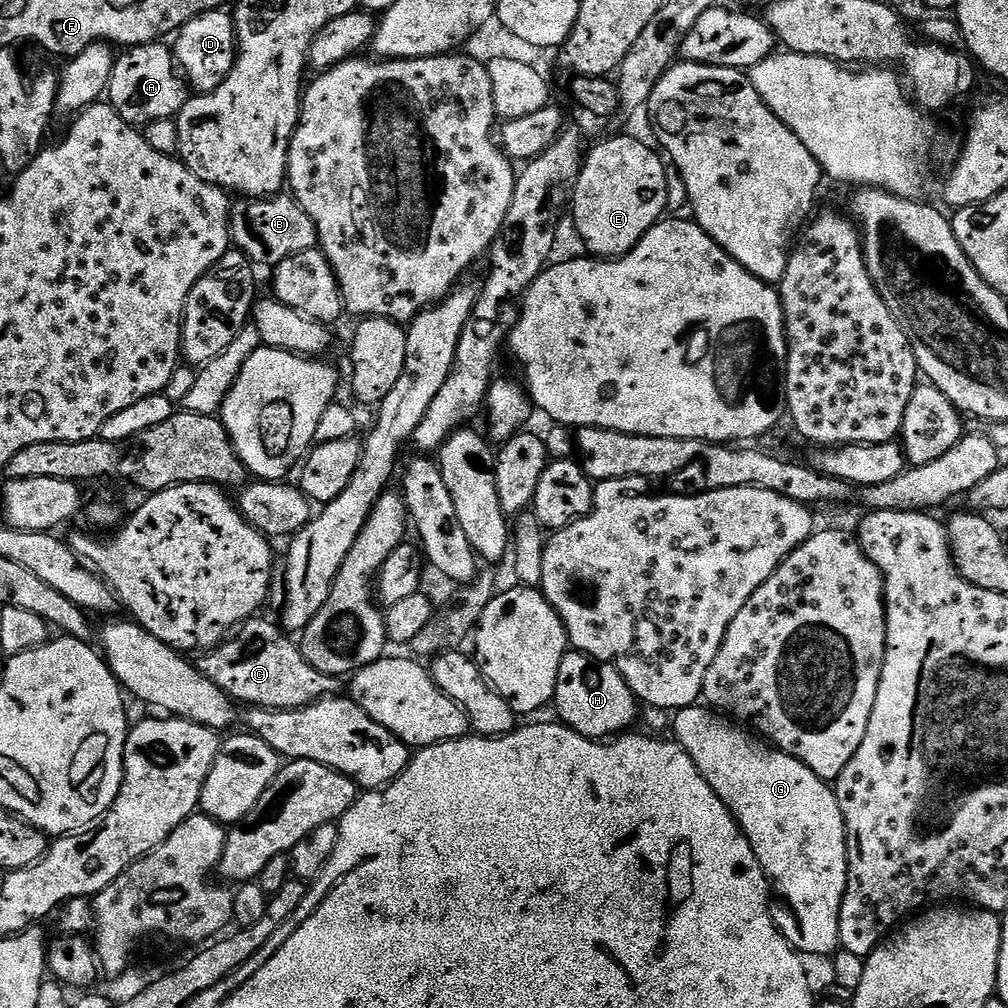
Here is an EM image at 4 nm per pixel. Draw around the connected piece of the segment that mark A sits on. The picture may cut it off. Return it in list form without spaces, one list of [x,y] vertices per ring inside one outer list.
[[[167,43],[139,44],[115,57],[106,93],[107,103],[133,126],[147,126],[150,122],[171,120],[180,115],[182,106],[190,99],[190,89],[178,71],[176,57]]]

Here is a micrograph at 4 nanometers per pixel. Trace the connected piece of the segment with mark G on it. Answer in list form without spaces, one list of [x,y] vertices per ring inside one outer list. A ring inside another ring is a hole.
[[[707,706],[681,708],[675,716],[676,721],[672,724],[676,731],[675,743],[690,754],[710,790],[714,790],[714,794],[718,794],[721,802],[731,810],[762,870],[768,875],[771,891],[775,895],[777,892],[784,903],[784,912],[777,911],[774,916],[781,934],[805,957],[828,956],[837,951],[840,948],[840,907],[848,885],[848,831],[844,829],[842,810],[833,785],[818,778],[814,770],[793,756],[769,746],[727,715]]]

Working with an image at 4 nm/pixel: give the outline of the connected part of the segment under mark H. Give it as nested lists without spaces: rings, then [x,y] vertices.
[[[569,650],[558,666],[554,709],[561,721],[578,734],[603,741],[627,733],[636,720],[638,701],[615,664],[601,664],[584,652]]]

